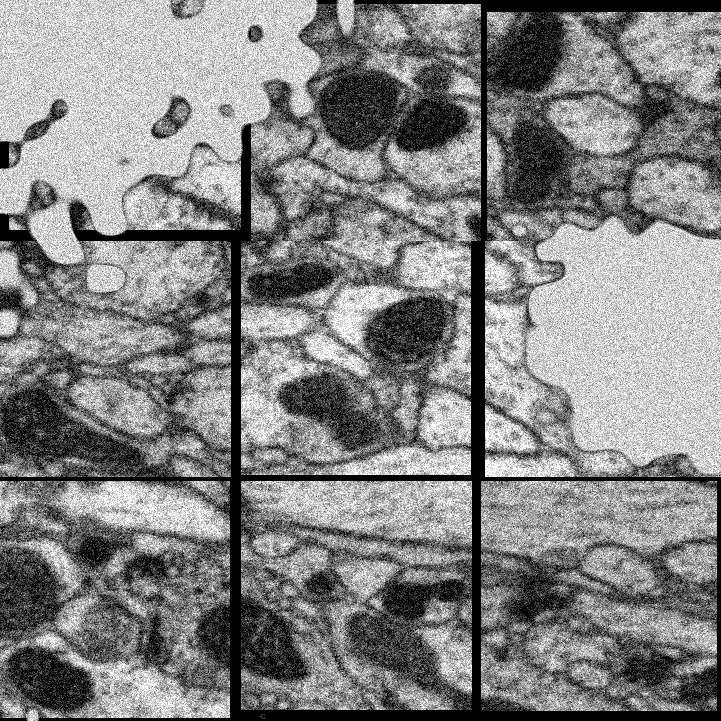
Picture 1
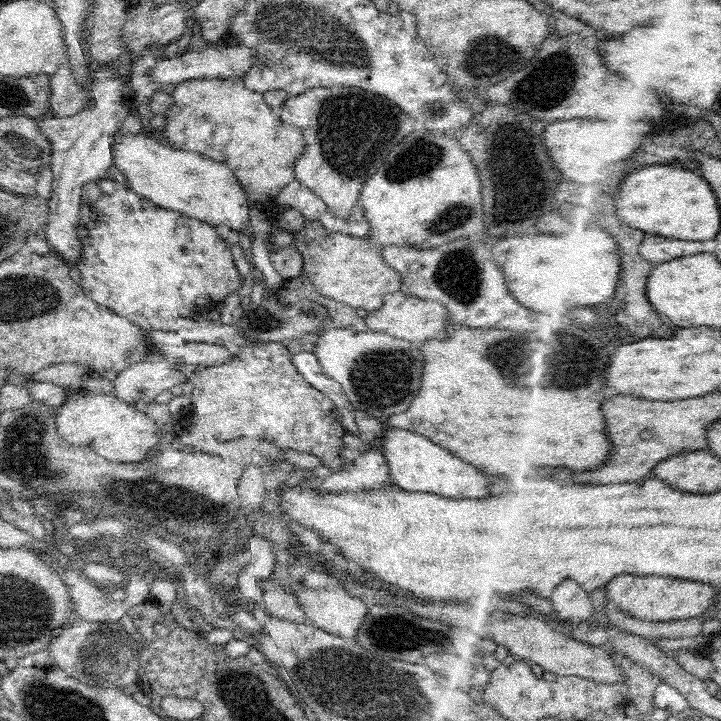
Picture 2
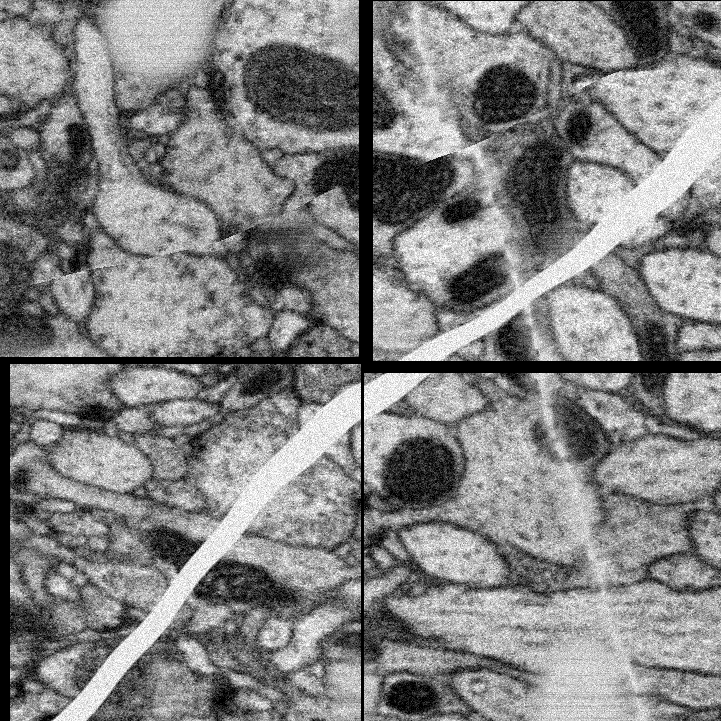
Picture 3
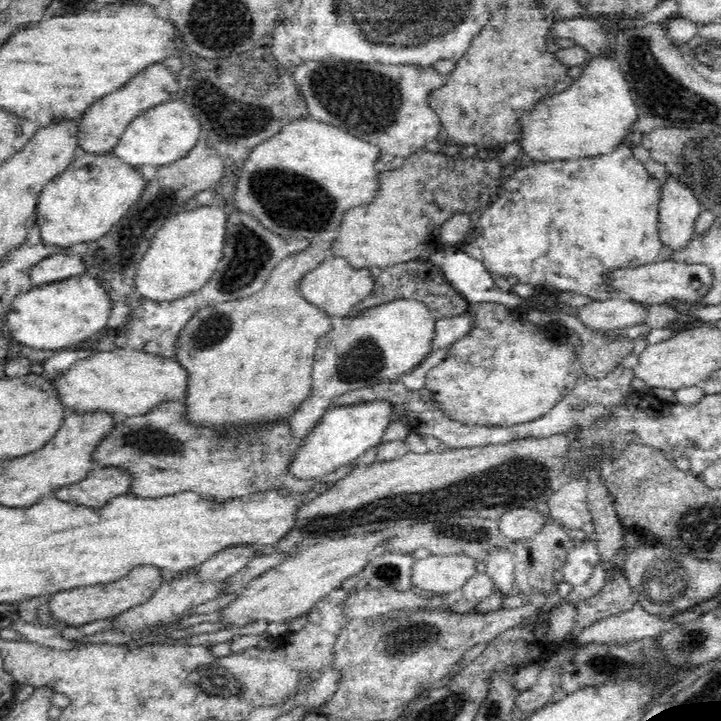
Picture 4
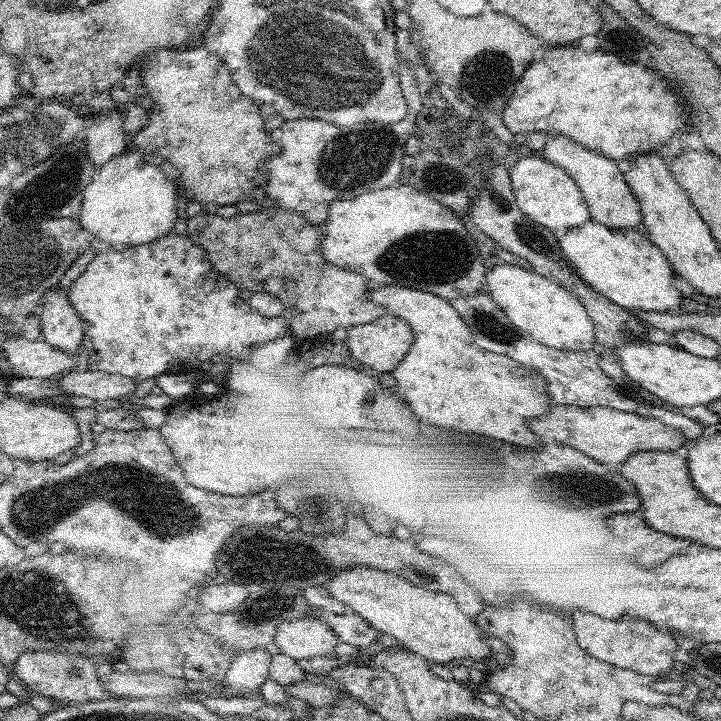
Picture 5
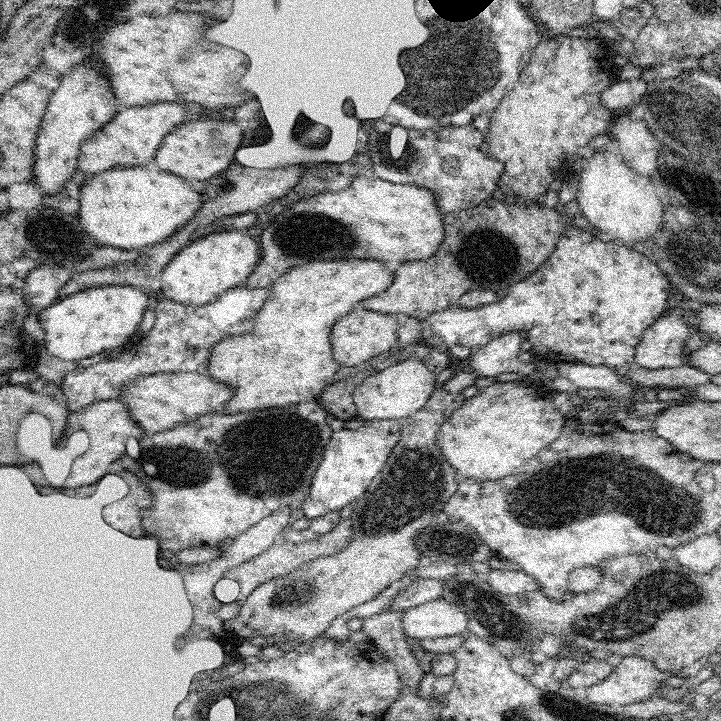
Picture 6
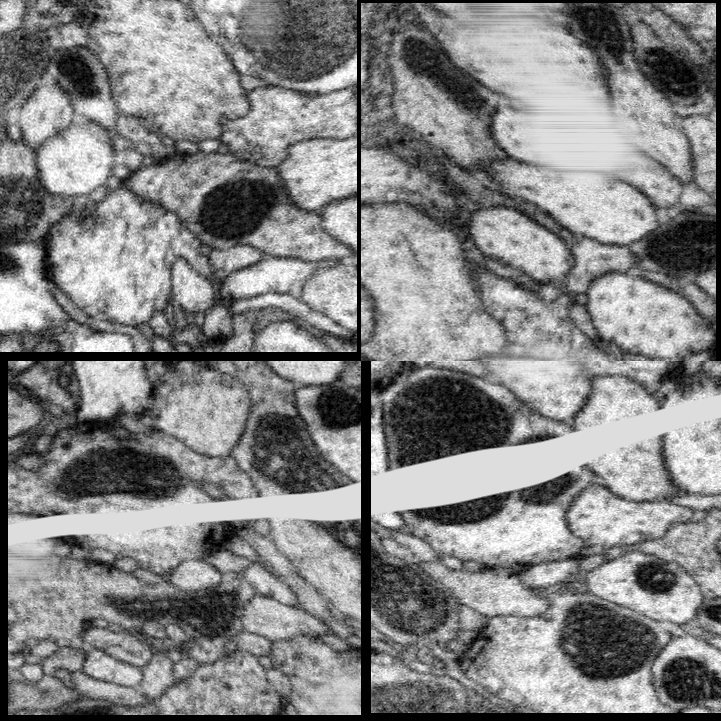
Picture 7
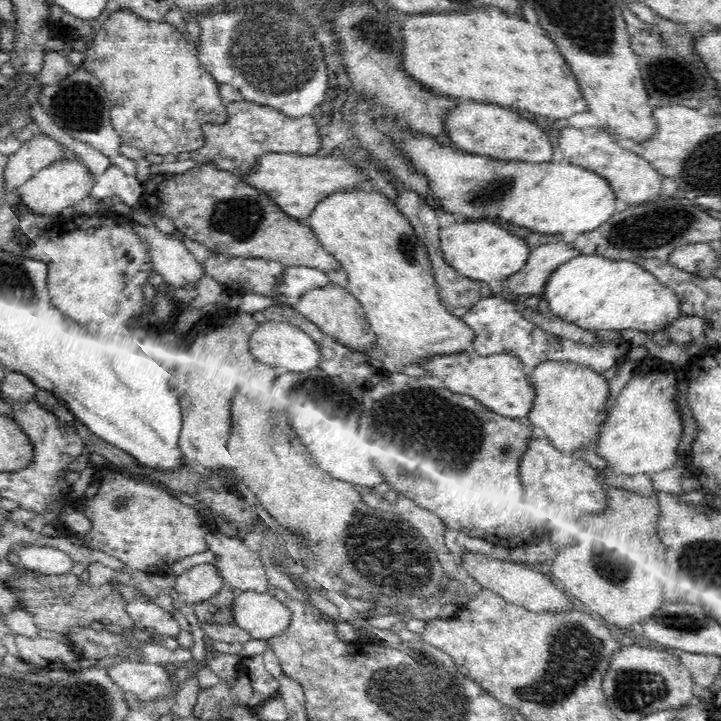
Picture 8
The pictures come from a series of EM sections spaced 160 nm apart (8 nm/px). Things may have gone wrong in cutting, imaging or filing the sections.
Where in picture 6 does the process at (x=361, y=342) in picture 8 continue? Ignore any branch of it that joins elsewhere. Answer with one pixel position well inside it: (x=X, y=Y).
(x=359, y=336)

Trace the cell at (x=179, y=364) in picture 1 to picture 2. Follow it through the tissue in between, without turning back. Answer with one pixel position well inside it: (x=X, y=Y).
(x=142, y=383)

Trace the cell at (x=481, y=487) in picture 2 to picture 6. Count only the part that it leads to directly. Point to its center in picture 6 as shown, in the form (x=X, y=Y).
(x=351, y=460)

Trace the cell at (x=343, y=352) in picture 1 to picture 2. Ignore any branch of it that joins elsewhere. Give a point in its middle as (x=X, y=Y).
(x=308, y=363)

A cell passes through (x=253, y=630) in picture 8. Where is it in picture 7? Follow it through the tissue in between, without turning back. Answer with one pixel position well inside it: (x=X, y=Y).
(x=269, y=617)

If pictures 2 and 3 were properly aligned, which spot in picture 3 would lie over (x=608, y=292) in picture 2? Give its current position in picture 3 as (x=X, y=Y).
(x=634, y=384)

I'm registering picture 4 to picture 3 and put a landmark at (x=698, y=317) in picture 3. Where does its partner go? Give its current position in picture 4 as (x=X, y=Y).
(x=72, y=242)

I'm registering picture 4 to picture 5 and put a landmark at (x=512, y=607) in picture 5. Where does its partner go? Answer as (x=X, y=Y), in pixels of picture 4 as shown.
(x=231, y=557)

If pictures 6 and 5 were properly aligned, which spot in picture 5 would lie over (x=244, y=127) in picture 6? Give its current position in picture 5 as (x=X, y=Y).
(x=499, y=162)

